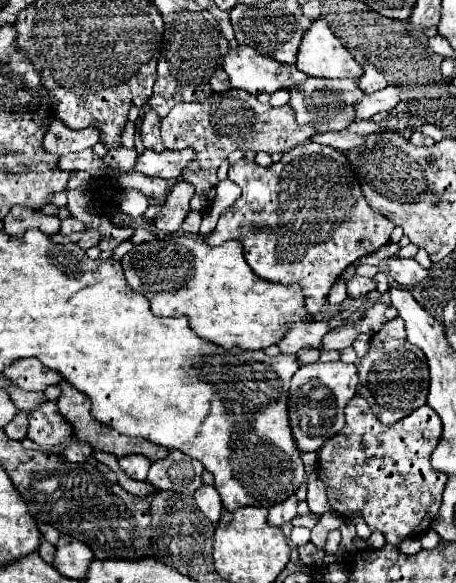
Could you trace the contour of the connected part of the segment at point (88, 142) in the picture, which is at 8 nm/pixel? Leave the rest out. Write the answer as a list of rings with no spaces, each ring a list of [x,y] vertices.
[[[51,120],[43,140],[43,148],[47,152],[63,156],[69,152],[81,152],[85,148],[93,148],[99,140],[101,140],[101,132],[95,126],[83,130],[71,130],[61,120]]]

